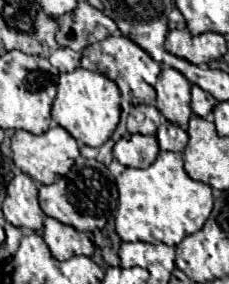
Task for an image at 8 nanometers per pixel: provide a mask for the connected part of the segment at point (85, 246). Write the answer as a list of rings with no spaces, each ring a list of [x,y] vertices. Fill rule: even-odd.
[[[48,216],[44,218],[42,238],[48,244],[48,248],[56,260],[68,260],[78,254],[92,256],[92,252],[94,252],[94,244],[90,248],[90,238],[84,232],[76,232],[72,226],[60,224],[58,220],[52,220]]]

